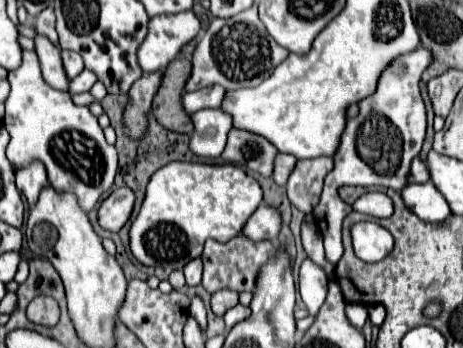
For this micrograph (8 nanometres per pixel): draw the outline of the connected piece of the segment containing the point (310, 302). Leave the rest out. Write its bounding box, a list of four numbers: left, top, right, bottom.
[299,258,329,316]

